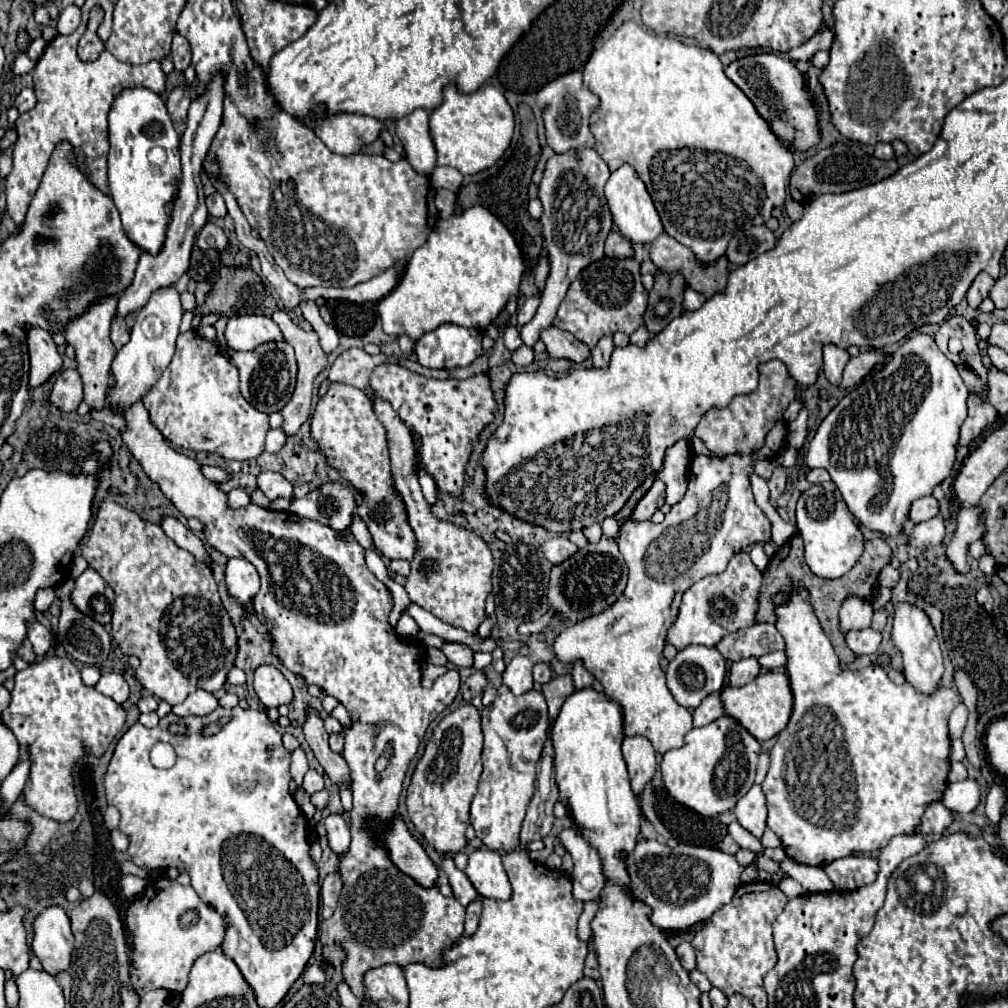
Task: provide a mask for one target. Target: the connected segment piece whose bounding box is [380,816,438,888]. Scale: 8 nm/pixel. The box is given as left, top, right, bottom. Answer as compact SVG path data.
M400 816L394 818L390 830L386 830L380 840L388 848L392 862L408 876L412 876L418 884L424 888L430 888L436 884L438 870L424 852L424 848L412 838L406 824L400 820Z

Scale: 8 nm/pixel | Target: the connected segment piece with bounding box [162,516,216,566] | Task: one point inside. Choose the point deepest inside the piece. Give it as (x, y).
(178, 532)

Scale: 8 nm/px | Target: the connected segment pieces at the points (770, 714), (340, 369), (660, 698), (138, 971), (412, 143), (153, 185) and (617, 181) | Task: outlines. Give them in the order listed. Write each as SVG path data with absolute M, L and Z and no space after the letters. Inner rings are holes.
M766 672L756 676L750 684L742 688L732 688L726 686L722 690L722 702L724 702L724 712L732 718L736 718L758 742L770 740L776 734L780 734L792 714L792 690L790 690L790 680L786 672Z
M350 348L344 350L332 364L328 380L330 382L342 382L356 386L364 390L372 398L372 388L370 388L370 374L378 364L384 364L386 356L370 356L362 348Z
M778 420L766 434L762 448L756 452L726 454L726 456L696 454L690 464L686 496L672 506L672 510L666 514L662 524L654 524L650 520L634 522L628 518L620 526L618 546L630 570L624 594L614 602L614 606L610 606L600 616L592 616L578 624L566 626L552 642L552 650L560 662L574 664L576 660L580 660L586 666L586 670L604 686L604 694L622 706L624 732L630 736L646 736L652 742L654 749L662 755L668 750L680 748L684 736L692 730L692 714L672 698L670 690L666 688L664 672L660 668L660 658L666 644L666 632L678 616L678 606L684 590L688 590L694 582L698 582L708 574L724 572L730 558L738 554L742 548L770 540L770 522L754 502L748 476L754 472L756 462L774 458L778 450L784 446L784 442L786 442L786 422ZM708 524L716 524L716 530L708 528Z
M170 878L158 880L146 888L142 898L130 904L126 912L126 928L132 940L130 982L136 992L150 992L158 988L182 992L188 982L190 966L198 956L216 950L226 932L222 916L204 904L192 886L180 886Z
M418 108L404 118L394 120L396 136L404 144L404 154L414 166L416 172L430 176L436 166L436 150L430 138L428 128L428 112L424 108Z
M128 88L114 100L110 110L110 154L108 154L108 188L114 200L126 236L142 250L156 256L166 240L166 226L170 220L172 202L178 194L180 166L180 138L172 126L162 98L148 88ZM158 124L160 128L150 128ZM160 146L166 150L166 162L154 166L148 160L148 150Z
M620 166L618 170L614 170L604 186L604 194L606 194L606 202L608 208L612 212L612 220L618 226L620 234L626 236L630 242L634 244L652 244L654 238L658 238L658 234L664 232L660 216L654 208L654 202L644 186L644 182L640 180L640 176L636 174L636 170L632 166Z

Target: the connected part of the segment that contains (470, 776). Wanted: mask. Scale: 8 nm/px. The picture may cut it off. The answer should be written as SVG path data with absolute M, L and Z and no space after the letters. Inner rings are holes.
M464 704L444 716L434 728L412 774L406 794L408 816L424 840L440 854L456 854L466 846L464 832L470 824L470 802L476 794L478 778L482 774L480 754L480 712L472 704Z

